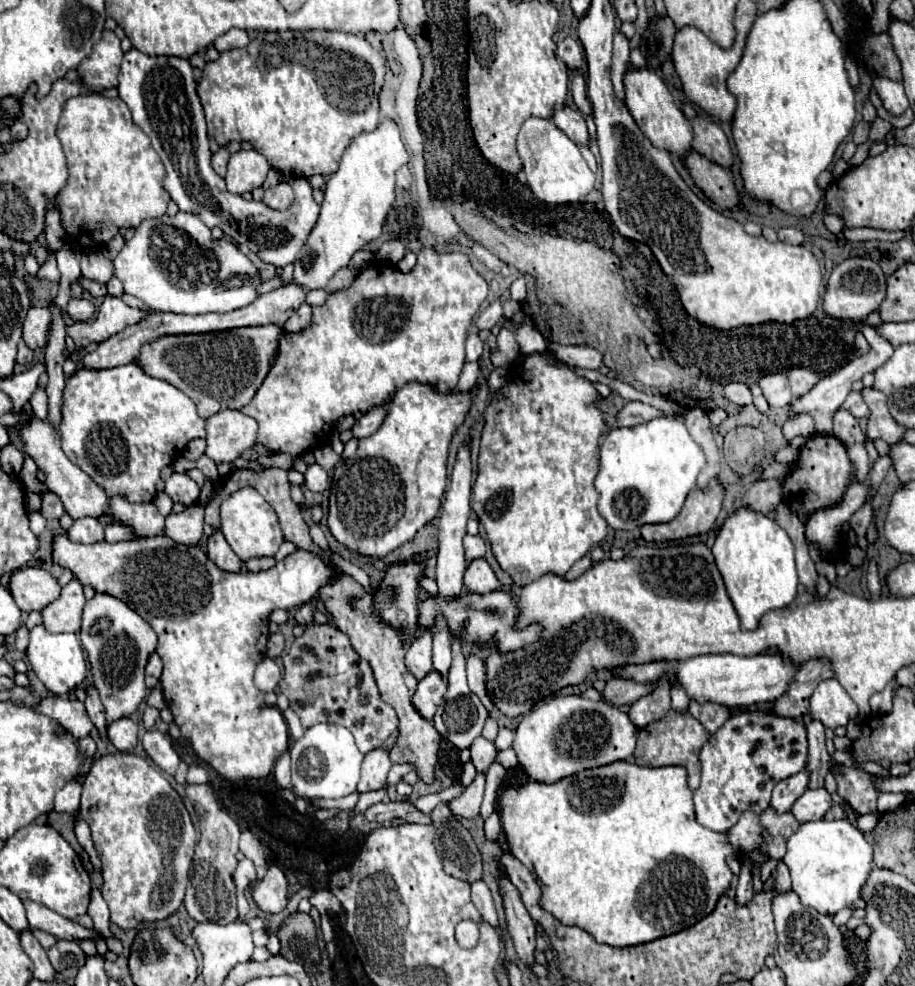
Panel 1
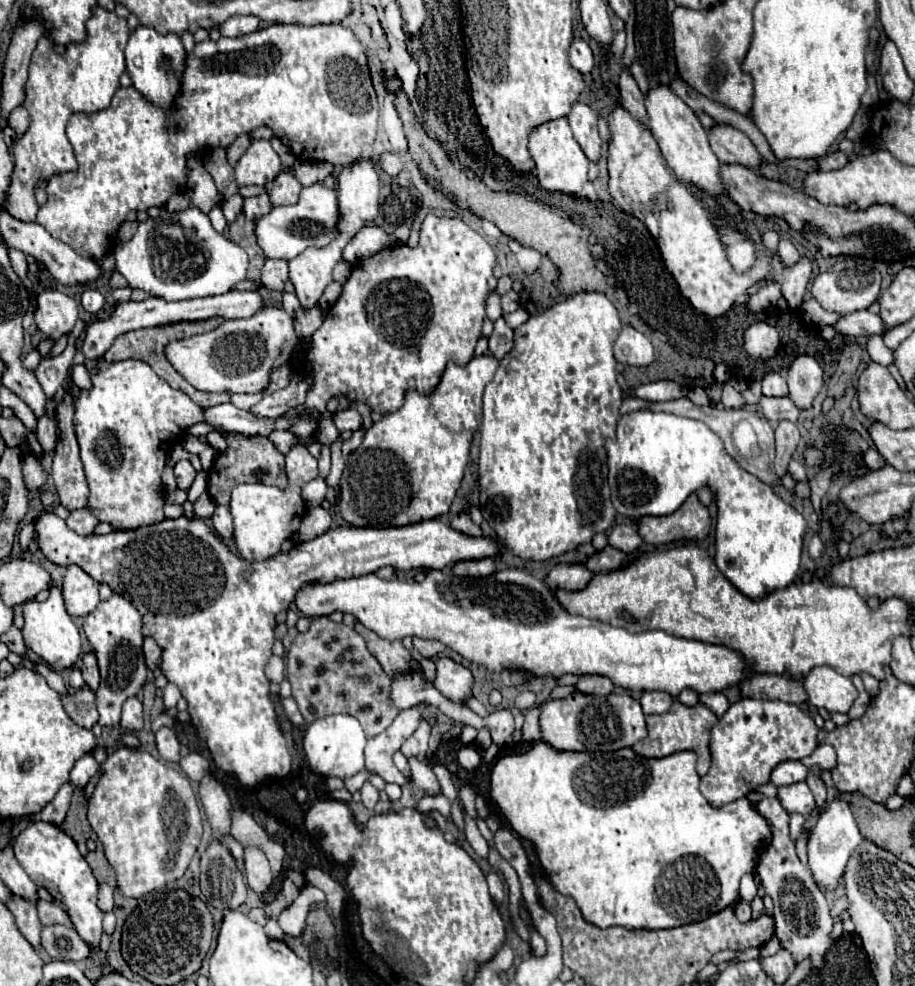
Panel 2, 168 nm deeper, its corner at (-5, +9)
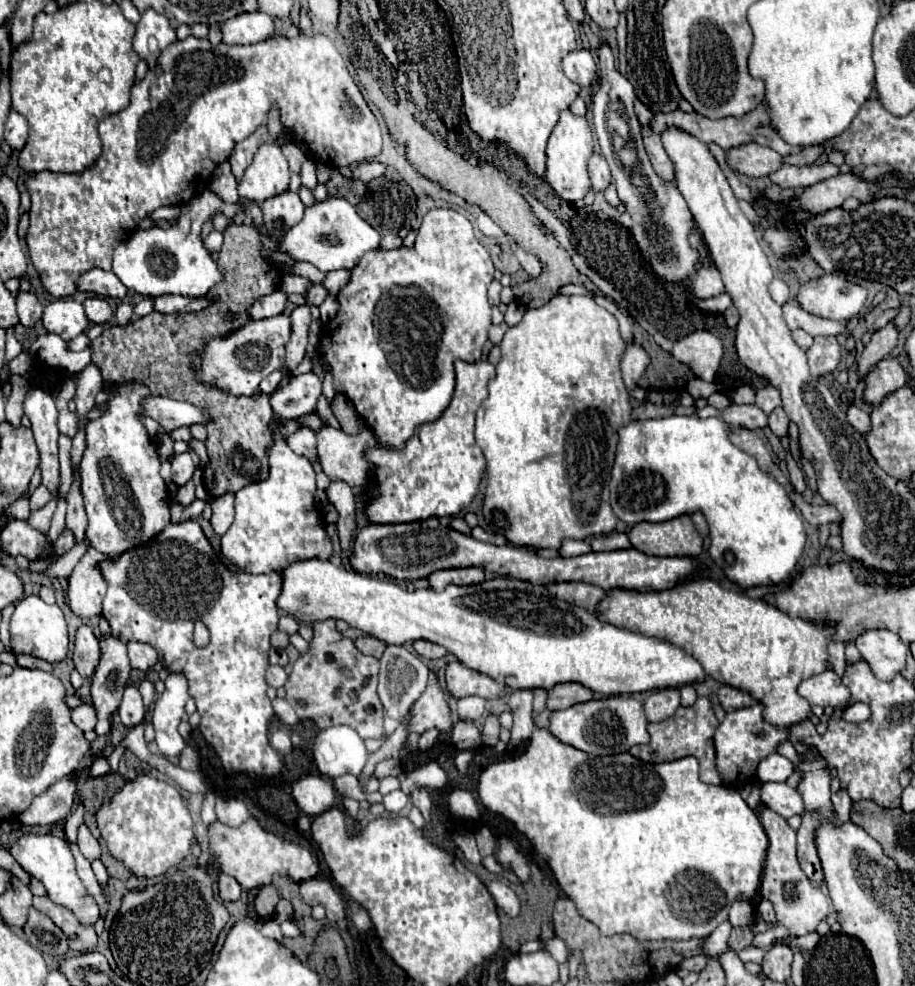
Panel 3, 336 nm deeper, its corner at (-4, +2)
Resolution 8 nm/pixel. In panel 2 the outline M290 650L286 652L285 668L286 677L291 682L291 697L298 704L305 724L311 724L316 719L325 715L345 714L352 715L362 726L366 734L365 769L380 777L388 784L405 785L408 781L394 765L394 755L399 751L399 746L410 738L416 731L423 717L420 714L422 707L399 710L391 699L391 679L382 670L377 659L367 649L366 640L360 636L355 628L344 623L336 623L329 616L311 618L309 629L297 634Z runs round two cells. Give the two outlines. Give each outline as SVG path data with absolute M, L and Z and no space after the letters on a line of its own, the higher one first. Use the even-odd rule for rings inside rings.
M319 616L311 618L309 629L298 632L293 641L285 657L286 677L306 725L325 715L352 715L360 722L367 740L390 727L400 713L391 699L391 679L355 628Z
M422 707L400 710L390 727L383 733L367 740L365 747L365 769L380 777L388 784L405 785L408 781L394 765L394 755L399 746L416 731L423 717Z

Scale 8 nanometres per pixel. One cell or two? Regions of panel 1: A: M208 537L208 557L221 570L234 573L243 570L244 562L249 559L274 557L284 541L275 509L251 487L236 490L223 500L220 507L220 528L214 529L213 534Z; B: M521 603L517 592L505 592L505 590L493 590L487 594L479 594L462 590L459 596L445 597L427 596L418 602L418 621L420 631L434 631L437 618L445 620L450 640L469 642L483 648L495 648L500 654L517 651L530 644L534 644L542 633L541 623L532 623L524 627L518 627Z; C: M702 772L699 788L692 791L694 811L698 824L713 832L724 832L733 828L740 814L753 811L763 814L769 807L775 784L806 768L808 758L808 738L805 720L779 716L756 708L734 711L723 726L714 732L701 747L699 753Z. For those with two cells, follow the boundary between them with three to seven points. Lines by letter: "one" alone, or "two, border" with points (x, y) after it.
A: two, border (218, 528), (232, 551), (243, 563)
B: one
C: one

